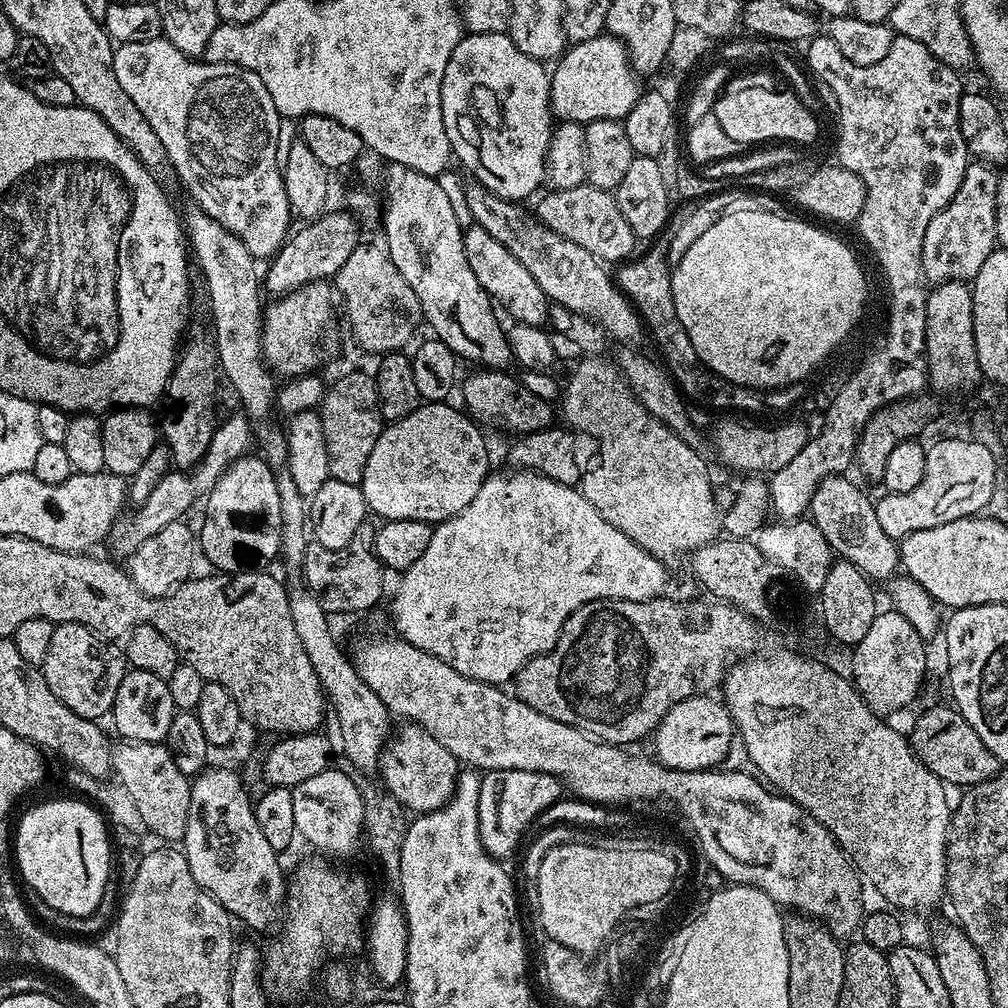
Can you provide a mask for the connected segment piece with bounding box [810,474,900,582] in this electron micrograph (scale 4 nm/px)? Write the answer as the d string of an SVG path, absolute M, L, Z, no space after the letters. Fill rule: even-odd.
M847 475L827 476L824 481L814 490L812 502L810 505L810 519L813 524L818 526L818 530L822 534L822 538L826 538L828 547L841 560L849 560L854 566L858 566L858 570L862 570L862 574L873 582L891 581L892 577L900 568L900 549L897 541L892 540L886 534L882 534L882 526L878 522L878 514L876 513L876 505L856 484L848 481Z

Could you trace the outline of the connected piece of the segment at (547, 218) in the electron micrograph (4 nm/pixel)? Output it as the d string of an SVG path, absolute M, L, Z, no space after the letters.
M585 182L573 188L557 188L546 192L535 201L534 215L540 223L554 230L554 234L562 234L562 238L578 242L582 250L590 250L590 254L608 266L627 261L637 251L638 241L634 230L630 230L626 218L622 218L622 210L618 210L616 197L609 189L595 188Z

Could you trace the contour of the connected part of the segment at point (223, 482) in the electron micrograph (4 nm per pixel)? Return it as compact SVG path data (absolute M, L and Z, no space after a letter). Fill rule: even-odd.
M249 454L234 461L218 478L203 505L204 525L198 528L199 551L204 551L205 558L216 567L213 569L221 573L239 572L259 565L259 560L280 556L282 510L276 475L267 459L259 460L255 454Z

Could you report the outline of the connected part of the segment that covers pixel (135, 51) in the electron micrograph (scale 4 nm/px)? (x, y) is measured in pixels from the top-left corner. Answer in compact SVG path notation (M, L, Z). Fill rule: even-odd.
M163 38L150 42L116 44L112 49L112 69L114 78L118 78L118 86L122 86L122 90L126 90L126 94L133 100L134 106L138 106L138 110L142 110L142 118L146 118L146 122L150 122L150 126L154 126L154 134L158 134L162 146L166 146L166 154L169 162L172 163L173 173L188 187L188 192L192 195L191 203L202 209L210 218L216 219L226 231L234 233L254 257L271 258L275 256L290 235L294 213L291 206L288 205L282 165L276 157L278 154L278 126L282 117L280 111L274 106L274 98L270 98L270 90L266 90L266 86L262 86L262 78L258 78L258 74L254 74L254 70L246 70L237 64L201 62L199 59L182 54L182 50L178 50L178 46L174 46Z

